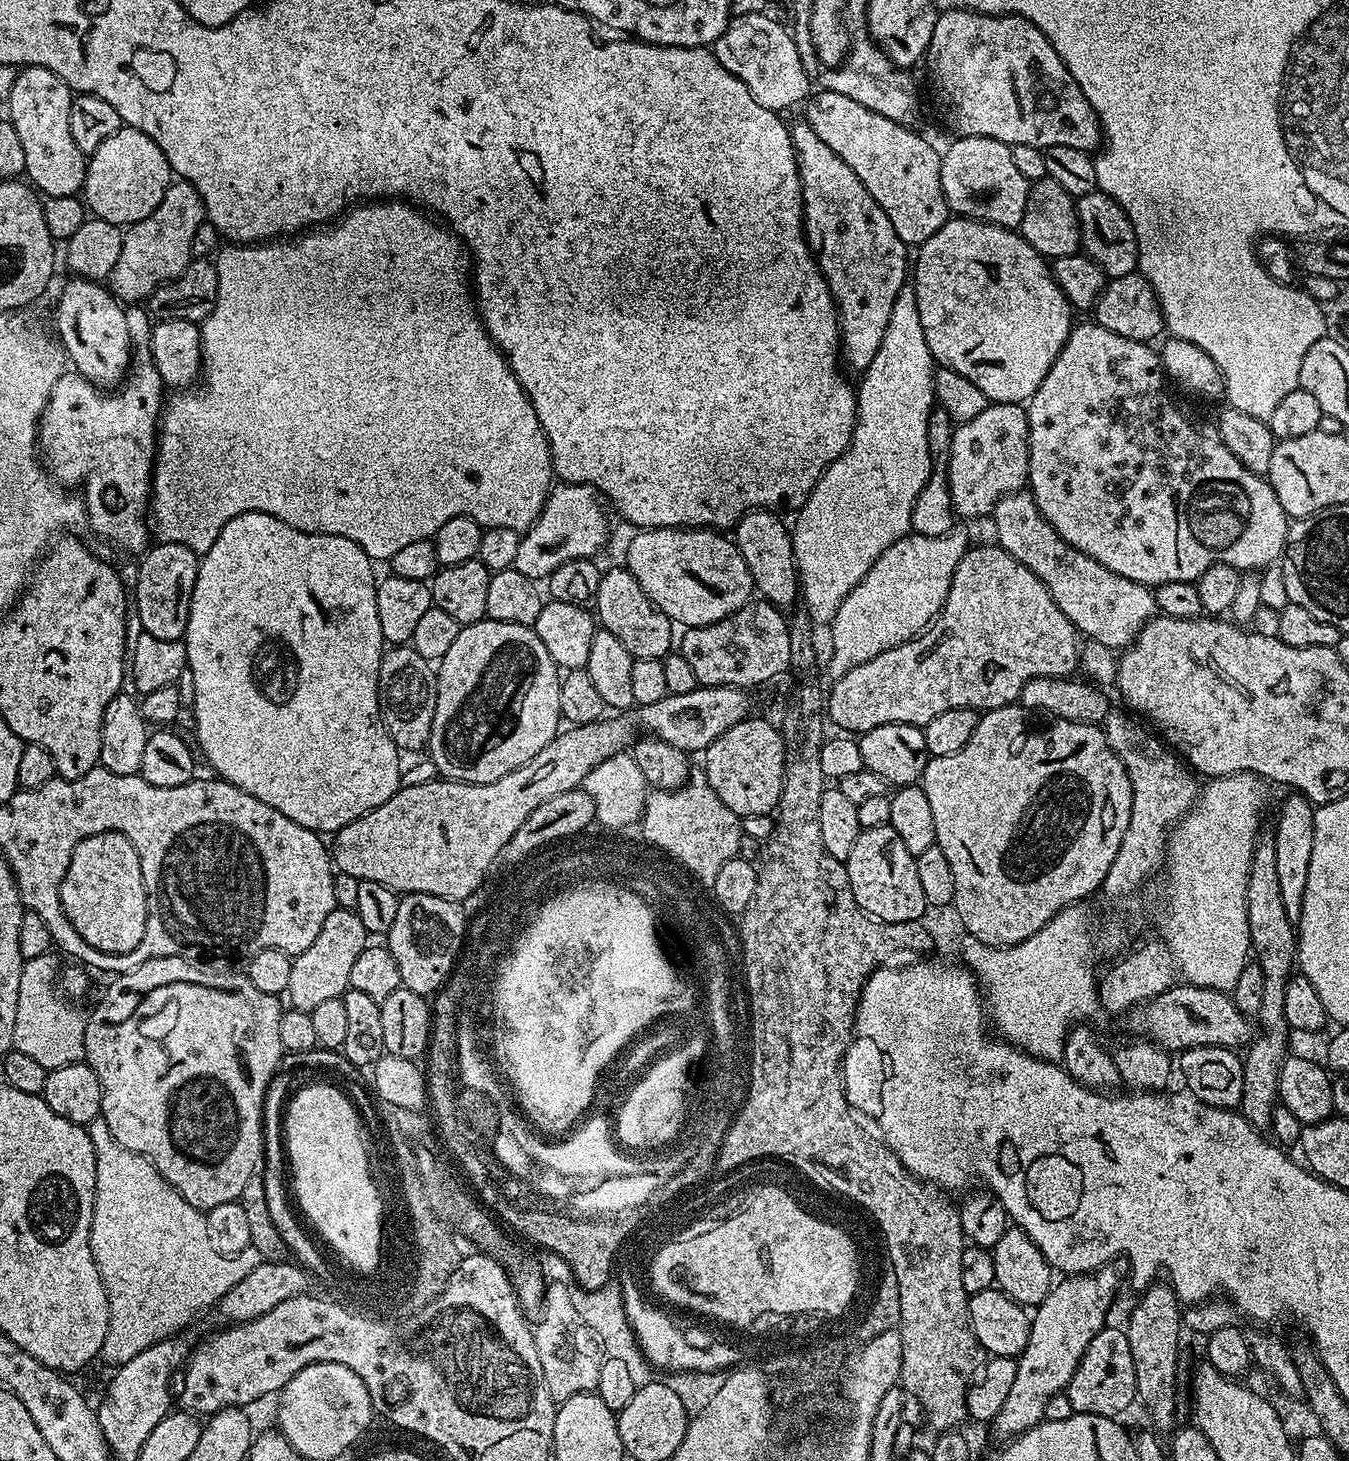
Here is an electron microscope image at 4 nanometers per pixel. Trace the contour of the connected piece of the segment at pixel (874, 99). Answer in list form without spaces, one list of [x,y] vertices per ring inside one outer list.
[[[860,23],[858,34],[848,37],[852,68],[847,66],[825,67],[820,80],[829,92],[846,94],[846,98],[854,98],[854,102],[862,102],[866,110],[874,110],[874,114],[882,114],[882,118],[890,118],[890,122],[915,125],[916,115],[920,112],[920,104],[916,101],[916,84],[908,77],[907,71],[893,64],[891,58],[877,46],[876,41],[868,34],[867,23]]]

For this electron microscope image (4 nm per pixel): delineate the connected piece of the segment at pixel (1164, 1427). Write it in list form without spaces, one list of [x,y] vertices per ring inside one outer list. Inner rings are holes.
[[[1156,1282],[1141,1291],[1125,1332],[1133,1355],[1137,1401],[1148,1410],[1151,1427],[1157,1435],[1169,1435],[1174,1428],[1176,1397],[1178,1395],[1177,1368],[1180,1361],[1180,1330],[1182,1305],[1171,1285]]]

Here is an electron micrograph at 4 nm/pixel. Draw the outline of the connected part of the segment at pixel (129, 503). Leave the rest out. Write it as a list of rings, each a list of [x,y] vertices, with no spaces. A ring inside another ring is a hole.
[[[125,307],[126,330],[130,330],[132,363],[123,384],[107,394],[75,370],[65,370],[54,382],[50,398],[46,402],[38,425],[38,448],[42,453],[53,480],[65,485],[81,484],[87,527],[92,527],[104,540],[125,548],[128,552],[143,553],[149,547],[150,497],[152,495],[152,470],[156,466],[158,429],[166,407],[166,385],[154,366],[154,354],[150,352],[153,317],[147,307]]]

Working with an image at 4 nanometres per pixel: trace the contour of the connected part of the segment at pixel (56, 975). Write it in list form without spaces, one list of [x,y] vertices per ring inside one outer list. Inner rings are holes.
[[[47,952],[38,958],[24,961],[18,986],[18,1018],[14,1018],[13,1049],[34,1058],[49,1070],[79,1064],[84,1055],[85,1013],[79,1012],[62,995],[58,981],[62,976],[61,957]]]

